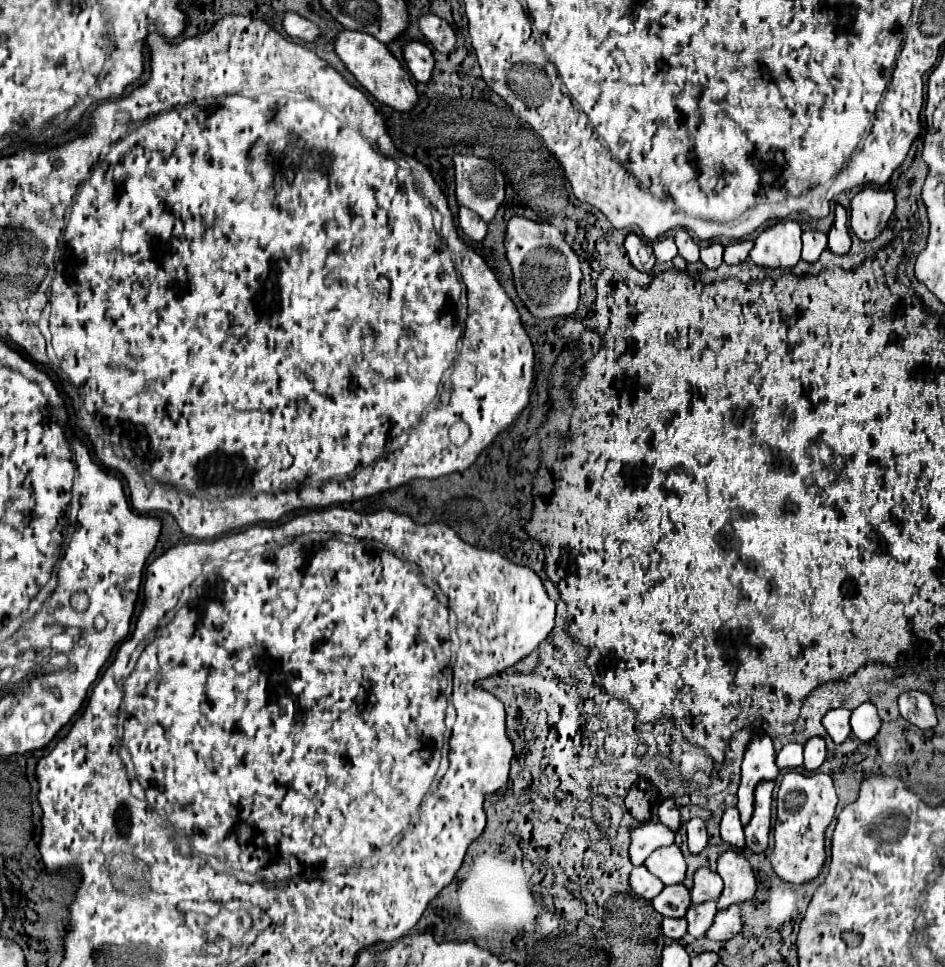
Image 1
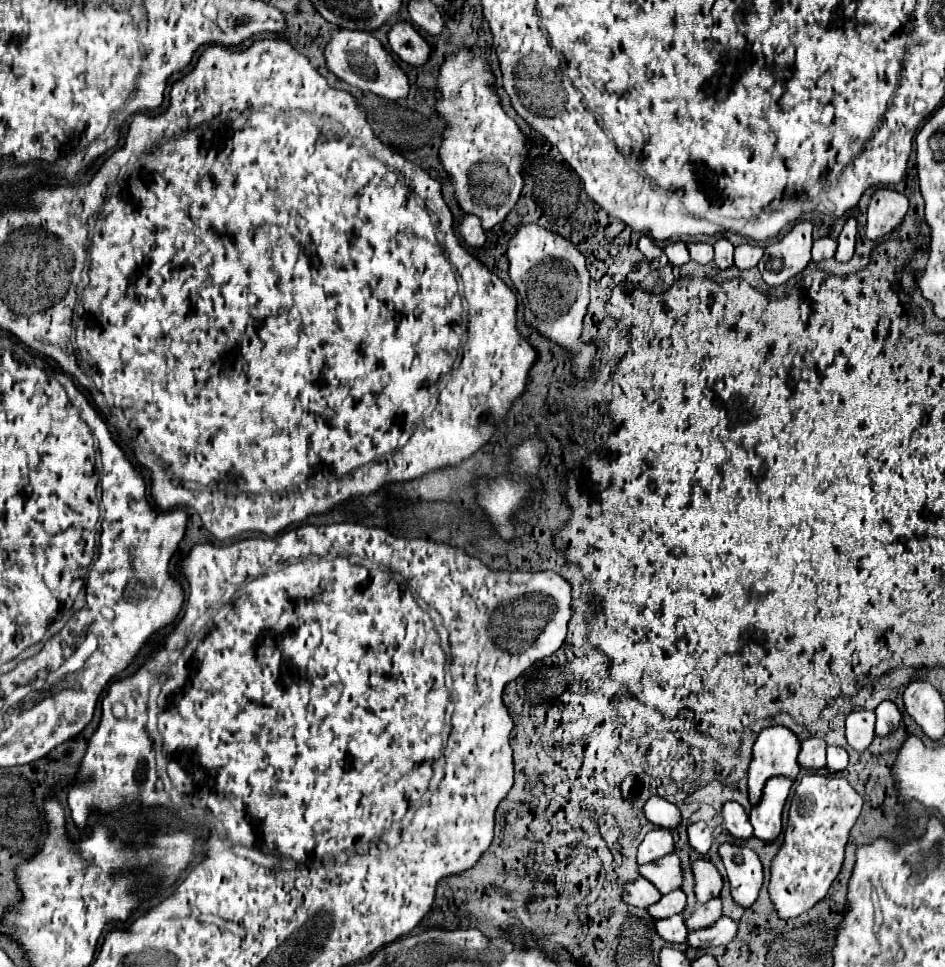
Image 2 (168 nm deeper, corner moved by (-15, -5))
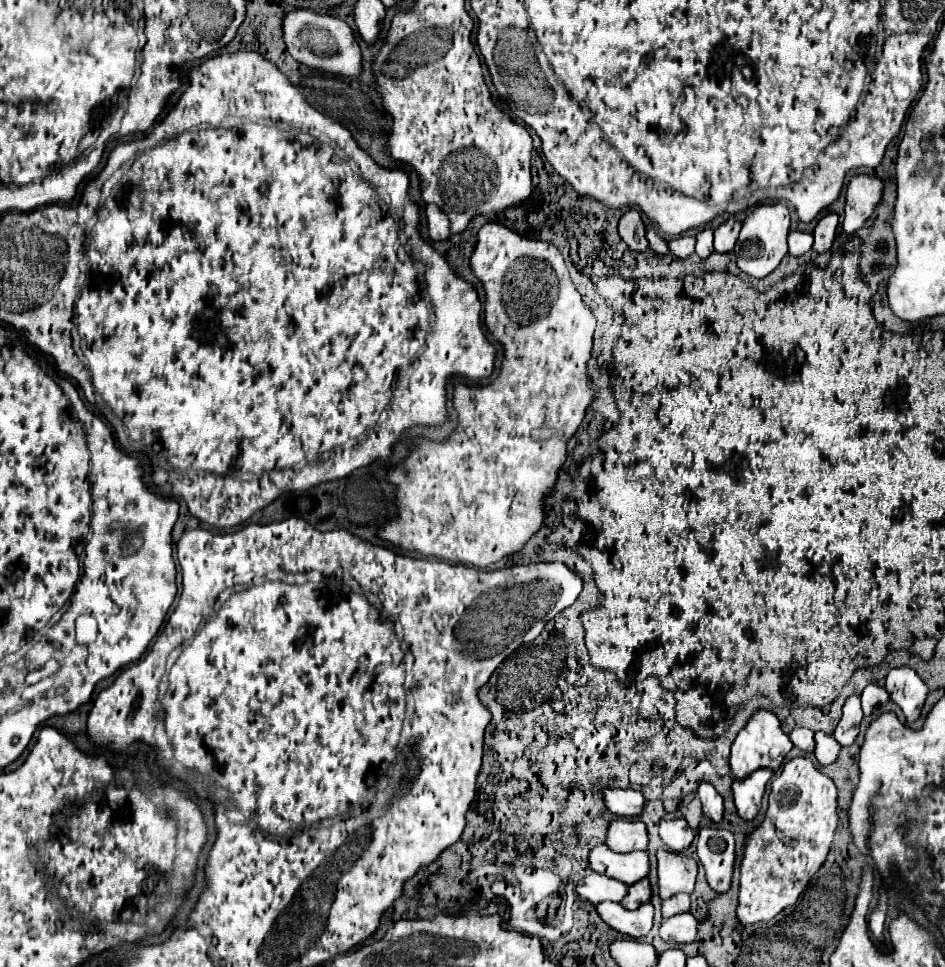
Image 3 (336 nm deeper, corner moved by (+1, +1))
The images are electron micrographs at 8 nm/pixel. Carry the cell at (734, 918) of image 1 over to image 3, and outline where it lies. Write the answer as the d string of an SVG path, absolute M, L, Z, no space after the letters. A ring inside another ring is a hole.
M692 912L672 916L664 920L664 924L660 926L660 936L662 940L674 942L674 944L694 942L698 938L698 920L694 918Z

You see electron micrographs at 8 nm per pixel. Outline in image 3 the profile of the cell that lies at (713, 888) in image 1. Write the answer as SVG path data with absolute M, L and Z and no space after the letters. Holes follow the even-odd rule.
M658 850L658 886L660 898L670 898L670 894L686 892L690 894L696 884L698 862L680 852Z

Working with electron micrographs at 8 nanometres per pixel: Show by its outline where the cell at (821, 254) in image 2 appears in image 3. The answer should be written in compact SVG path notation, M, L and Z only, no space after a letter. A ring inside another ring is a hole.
M790 232L788 236L788 248L792 256L802 256L806 254L814 244L814 236L808 232Z

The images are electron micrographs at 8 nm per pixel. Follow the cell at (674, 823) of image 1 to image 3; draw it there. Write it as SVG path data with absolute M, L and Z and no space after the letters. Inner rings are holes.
M612 788L612 790L604 790L604 802L612 814L624 818L636 818L640 816L640 810L644 810L646 798L642 796L642 792L632 788L628 790Z

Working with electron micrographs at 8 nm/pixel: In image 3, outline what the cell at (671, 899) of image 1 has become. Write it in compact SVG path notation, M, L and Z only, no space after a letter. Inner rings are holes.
M644 878L642 882L636 882L634 886L630 886L628 896L620 902L626 910L638 910L644 902L650 902L652 898L652 888L650 888L650 880Z

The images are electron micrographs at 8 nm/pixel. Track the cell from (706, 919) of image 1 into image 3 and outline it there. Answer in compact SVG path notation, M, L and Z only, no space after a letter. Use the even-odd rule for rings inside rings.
M676 894L676 896L662 902L662 916L664 918L672 918L672 916L688 912L688 910L690 910L690 896L688 894Z

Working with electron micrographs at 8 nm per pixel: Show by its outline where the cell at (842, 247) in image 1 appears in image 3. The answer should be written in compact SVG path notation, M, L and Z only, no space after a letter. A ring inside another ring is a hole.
M826 214L818 222L818 226L814 228L814 246L812 246L812 250L818 252L818 254L828 252L834 244L836 228L838 228L838 214Z

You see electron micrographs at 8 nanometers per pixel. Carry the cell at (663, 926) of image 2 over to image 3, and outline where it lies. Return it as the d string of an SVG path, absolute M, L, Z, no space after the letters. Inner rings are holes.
M602 902L602 904L596 904L596 910L606 924L610 924L614 930L628 934L632 938L644 938L654 924L652 904L642 904L638 910L630 912L616 902Z

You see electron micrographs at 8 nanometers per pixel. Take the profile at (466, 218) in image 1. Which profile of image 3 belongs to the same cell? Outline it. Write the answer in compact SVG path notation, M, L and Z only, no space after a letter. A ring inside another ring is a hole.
M428 204L424 214L428 222L428 234L432 240L448 240L452 236L450 218L444 214L444 210L440 210L436 204Z

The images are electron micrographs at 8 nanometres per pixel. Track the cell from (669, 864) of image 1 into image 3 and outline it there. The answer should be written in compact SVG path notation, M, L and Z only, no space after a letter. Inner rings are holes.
M600 844L600 846L592 848L588 860L590 860L590 866L594 872L622 880L628 886L646 878L650 872L648 852L616 854L616 852L608 850L606 844Z

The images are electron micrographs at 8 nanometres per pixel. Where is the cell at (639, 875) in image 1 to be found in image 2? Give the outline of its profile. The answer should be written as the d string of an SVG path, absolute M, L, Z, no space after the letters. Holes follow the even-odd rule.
M636 878L624 886L624 902L630 906L648 908L650 904L656 904L656 900L660 900L660 892L644 878Z

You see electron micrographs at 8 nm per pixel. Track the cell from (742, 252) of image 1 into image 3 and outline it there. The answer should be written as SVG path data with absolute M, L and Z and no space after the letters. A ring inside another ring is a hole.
M730 218L728 222L724 222L722 226L718 226L714 230L714 250L720 252L720 254L726 254L726 252L732 252L734 246L736 246L736 238L738 238L738 232L740 232L740 222L736 218Z

